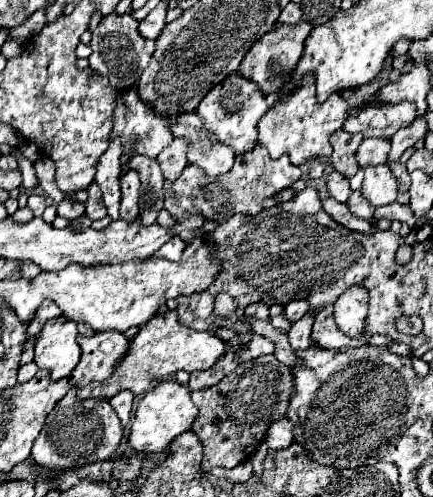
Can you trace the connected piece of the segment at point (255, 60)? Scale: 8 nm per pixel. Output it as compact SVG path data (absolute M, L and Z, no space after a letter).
M299 20L299 22L293 24L293 26L277 26L275 30L267 32L267 34L247 52L247 56L245 56L243 62L241 62L239 74L245 76L245 78L249 78L249 80L253 80L253 82L257 82L265 96L279 92L279 90L287 84L287 80L289 80L289 78L281 78L281 76L291 74L291 72L295 70L295 66L297 66L297 62L299 62L299 58L301 58L301 54L303 54L305 40L307 40L309 32L311 32L311 24L307 24L307 22L303 22L303 20Z

